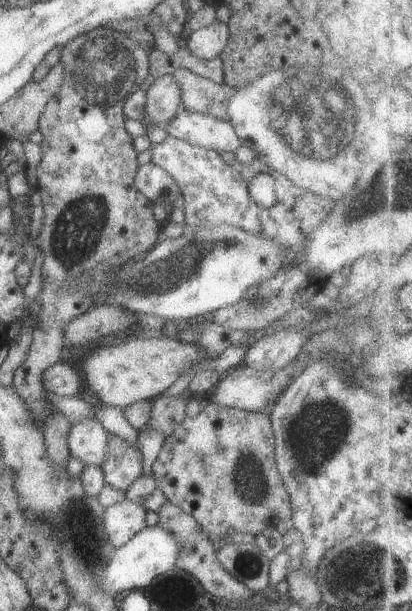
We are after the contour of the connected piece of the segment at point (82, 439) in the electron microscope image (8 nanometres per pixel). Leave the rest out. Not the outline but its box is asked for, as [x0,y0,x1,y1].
[67,419,108,467]

